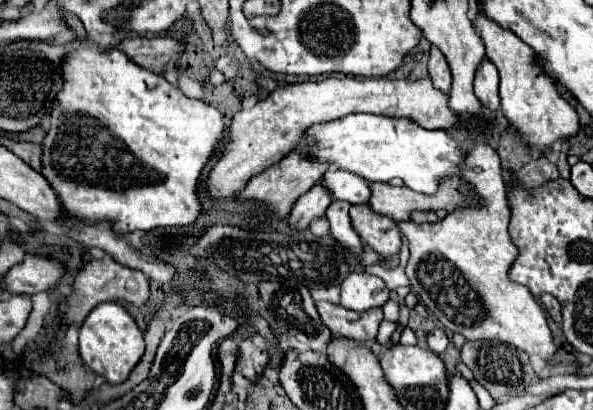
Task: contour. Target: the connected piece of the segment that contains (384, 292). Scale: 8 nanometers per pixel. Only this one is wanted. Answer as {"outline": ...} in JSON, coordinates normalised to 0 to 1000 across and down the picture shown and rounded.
{"outline":[[[595,663],[575,693],[575,746],[616,761],[632,746],[646,746],[656,732],[656,707],[649,688],[619,663]]]}

